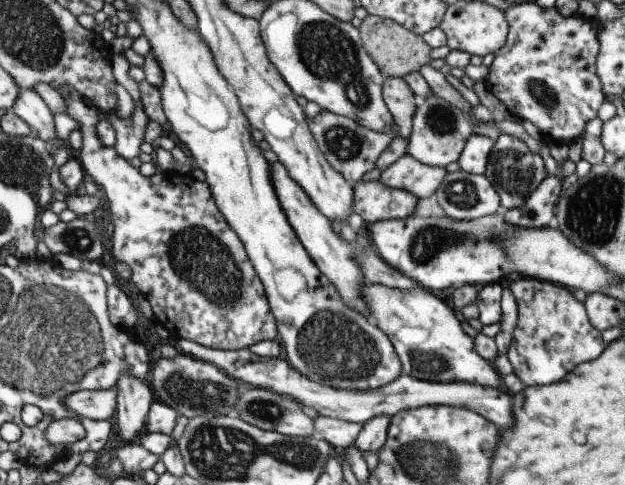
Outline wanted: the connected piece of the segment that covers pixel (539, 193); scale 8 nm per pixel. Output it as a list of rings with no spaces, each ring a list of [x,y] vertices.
[[[558,174],[549,175],[530,193],[528,200],[519,208],[507,209],[504,220],[527,227],[546,227],[551,223],[554,204],[559,199],[565,182]]]

